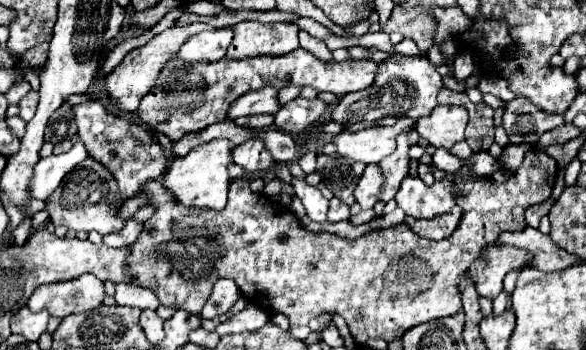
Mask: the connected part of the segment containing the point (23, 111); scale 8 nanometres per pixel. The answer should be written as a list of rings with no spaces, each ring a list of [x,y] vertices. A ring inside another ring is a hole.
[[[30,91],[22,101],[20,101],[20,117],[24,121],[30,121],[36,113],[36,105],[38,105],[38,91]]]

